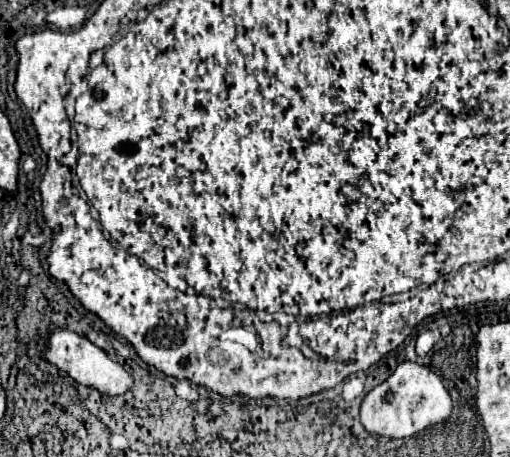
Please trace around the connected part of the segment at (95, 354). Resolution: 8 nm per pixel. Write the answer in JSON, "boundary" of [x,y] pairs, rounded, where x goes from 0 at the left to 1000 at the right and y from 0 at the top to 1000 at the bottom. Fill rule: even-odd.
{"boundary":[[[106,722],[98,735],[98,748],[90,753],[86,783],[102,796],[110,796],[118,810],[129,810],[153,840],[180,845],[200,862],[212,867],[235,867],[251,849],[259,849],[259,827],[255,818],[227,792],[220,788],[204,766],[196,766],[188,753],[180,753],[169,735],[153,735],[137,722]]]}

